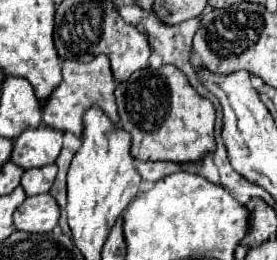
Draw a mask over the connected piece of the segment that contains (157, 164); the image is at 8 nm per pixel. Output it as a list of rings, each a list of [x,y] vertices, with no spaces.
[[[203,159],[199,163],[167,163],[167,161],[135,161],[135,167],[139,171],[139,175],[145,179],[145,181],[159,181],[175,171],[187,171],[187,169],[201,169],[203,167]]]

